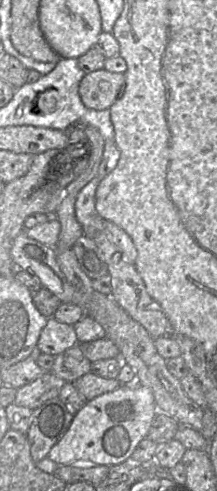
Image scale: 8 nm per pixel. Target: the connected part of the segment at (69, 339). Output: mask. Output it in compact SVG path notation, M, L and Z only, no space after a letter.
M48 318L37 343L38 352L56 356L78 344L73 326Z

